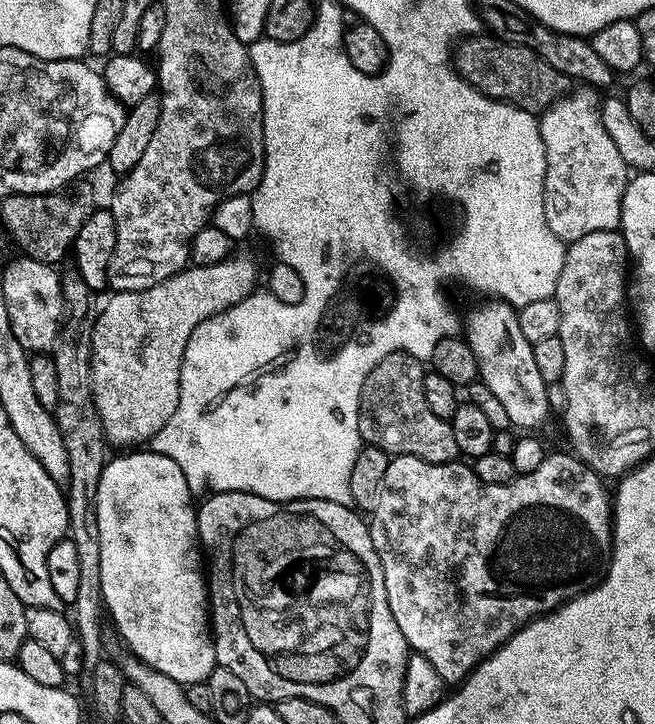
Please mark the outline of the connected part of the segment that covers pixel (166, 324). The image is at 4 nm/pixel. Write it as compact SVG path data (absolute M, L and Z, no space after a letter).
M237 251L235 254L228 257L228 259L223 260L222 262L218 262L217 264L211 264L210 266L186 266L180 272L175 272L170 278L166 278L162 282L158 282L158 286L150 286L146 290L134 290L133 292L112 292L109 295L109 300L105 302L104 309L101 310L100 313L96 316L96 321L92 324L92 340L90 339L90 363L92 366L92 404L96 407L96 413L100 416L100 421L102 422L102 426L104 427L104 439L107 441L109 445L112 444L116 447L116 450L128 450L133 446L140 446L143 442L151 441L152 436L154 434L158 434L158 430L162 430L162 426L166 426L166 422L170 422L170 418L174 414L174 410L178 406L178 402L180 401L180 367L182 366L182 358L184 357L184 351L186 350L186 342L190 338L190 334L192 331L199 326L199 324L204 321L208 316L213 316L214 314L218 314L222 310L226 310L229 308L231 304L237 304L238 302L242 302L245 298L250 295L252 291L257 287L256 284L256 264L251 260L250 257L247 256L246 253Z

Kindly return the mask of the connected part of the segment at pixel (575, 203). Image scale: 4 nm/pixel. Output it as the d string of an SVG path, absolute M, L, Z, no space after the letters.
M569 91L555 100L538 120L546 160L544 217L546 226L565 242L591 232L613 231L614 218L620 214L622 188L612 181L613 153L600 127L598 96L596 100L595 91L580 91L584 92Z

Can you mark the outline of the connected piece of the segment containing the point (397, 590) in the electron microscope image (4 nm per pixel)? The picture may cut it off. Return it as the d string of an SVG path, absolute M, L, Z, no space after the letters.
M556 452L553 456L552 453L545 455L541 465L533 473L525 476L517 475L515 480L502 486L483 484L472 473L471 467L464 462L431 464L413 456L394 456L389 459L386 478L382 478L382 486L378 494L378 506L374 506L374 510L370 513L370 531L374 550L382 566L382 578L386 582L386 598L390 602L390 614L394 614L394 622L398 622L398 630L402 630L409 649L428 659L430 665L438 670L438 674L448 686L459 685L477 664L481 664L491 652L495 652L500 645L506 643L528 621L546 612L553 612L567 600L572 600L580 593L587 592L588 589L599 584L602 579L612 555L610 492L609 489L608 492L604 489L605 481L599 472L583 464L576 459L575 455L565 452Z

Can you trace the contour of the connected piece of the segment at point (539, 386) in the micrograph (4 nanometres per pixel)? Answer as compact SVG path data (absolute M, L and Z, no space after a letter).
M493 299L484 302L463 321L462 336L467 340L472 357L476 360L479 383L484 384L502 402L502 410L506 410L506 418L513 429L534 430L548 416L550 401L548 388L542 374L534 363L532 344L522 338L522 330L518 330L516 309L510 304Z

